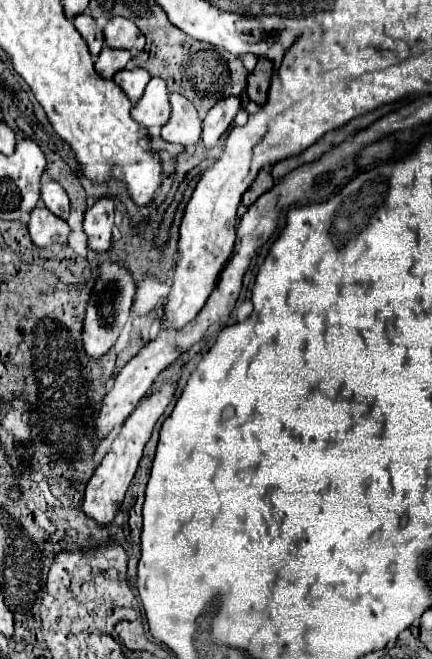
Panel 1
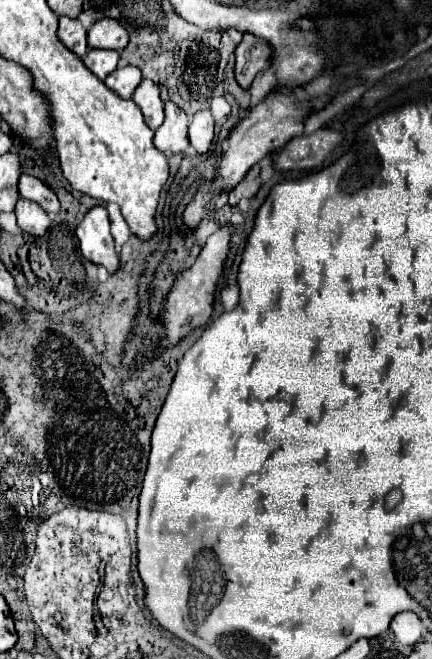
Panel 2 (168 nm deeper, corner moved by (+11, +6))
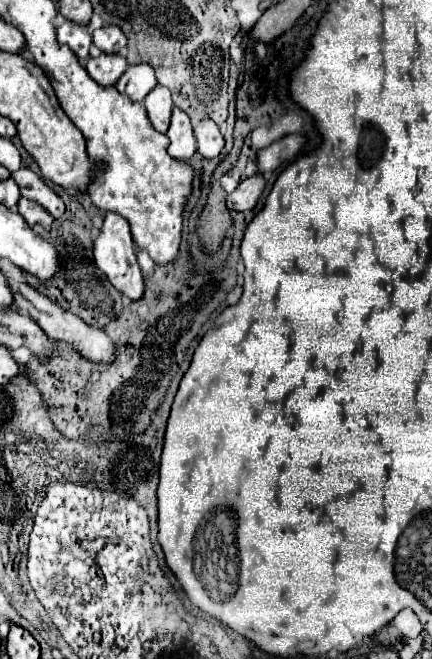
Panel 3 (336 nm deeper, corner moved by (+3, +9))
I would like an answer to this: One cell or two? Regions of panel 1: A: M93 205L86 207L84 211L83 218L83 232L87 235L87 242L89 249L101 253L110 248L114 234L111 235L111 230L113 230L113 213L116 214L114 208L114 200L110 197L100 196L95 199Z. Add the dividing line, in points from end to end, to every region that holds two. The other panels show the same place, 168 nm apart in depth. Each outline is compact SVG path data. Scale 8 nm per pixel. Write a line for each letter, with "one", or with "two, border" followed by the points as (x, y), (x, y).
A: one

